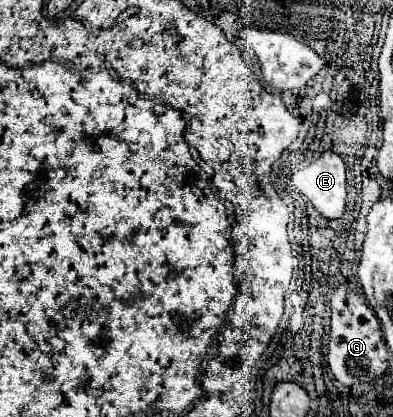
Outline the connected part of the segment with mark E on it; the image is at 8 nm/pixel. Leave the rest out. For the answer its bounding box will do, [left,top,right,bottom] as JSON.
[290,151,346,219]

